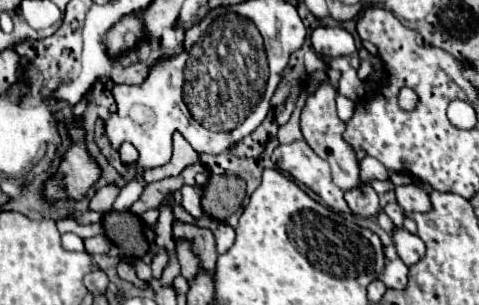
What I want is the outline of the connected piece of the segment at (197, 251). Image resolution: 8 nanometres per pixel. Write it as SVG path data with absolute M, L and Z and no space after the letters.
M173 224L173 240L179 244L189 240L193 254L199 258L199 268L203 272L215 270L217 250L215 250L215 236L209 230L191 226L191 224Z

